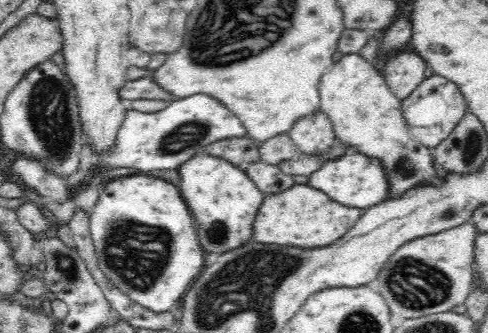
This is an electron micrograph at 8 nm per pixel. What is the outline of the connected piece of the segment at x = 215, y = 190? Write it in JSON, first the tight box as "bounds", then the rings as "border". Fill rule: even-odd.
{"bounds":[179,152,265,253],"border":[[[199,152],[181,163],[179,176],[180,195],[197,222],[196,235],[205,253],[224,253],[252,240],[254,215],[265,193],[254,185],[244,167]]]}

